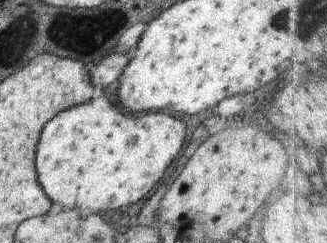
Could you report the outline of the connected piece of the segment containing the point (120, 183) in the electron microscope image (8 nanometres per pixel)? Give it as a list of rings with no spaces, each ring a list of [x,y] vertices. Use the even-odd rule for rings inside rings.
[[[101,95],[89,103],[69,107],[59,115],[53,115],[39,133],[35,149],[35,171],[43,193],[51,203],[63,209],[87,209],[109,211],[123,205],[131,205],[147,195],[147,191],[161,179],[173,157],[179,153],[185,137],[185,119],[175,119],[165,111],[149,115],[129,115],[121,107],[113,105],[109,97]]]

